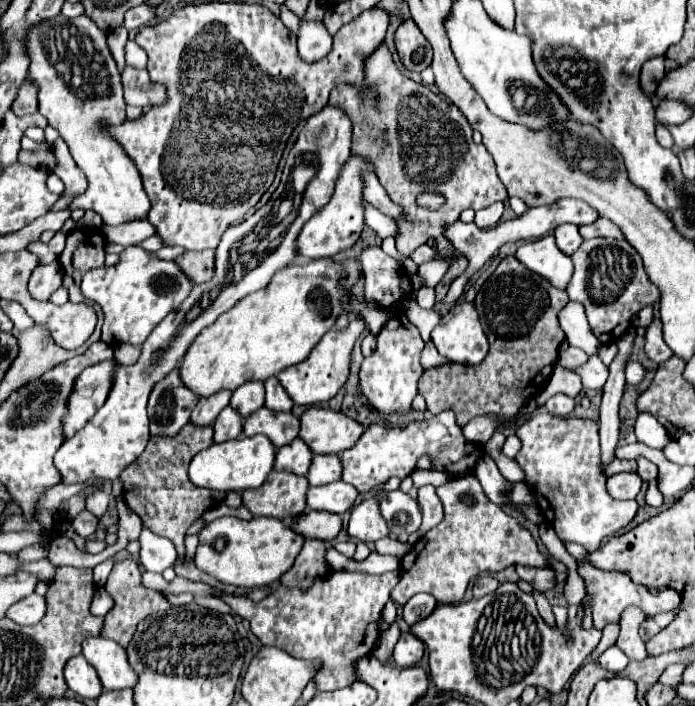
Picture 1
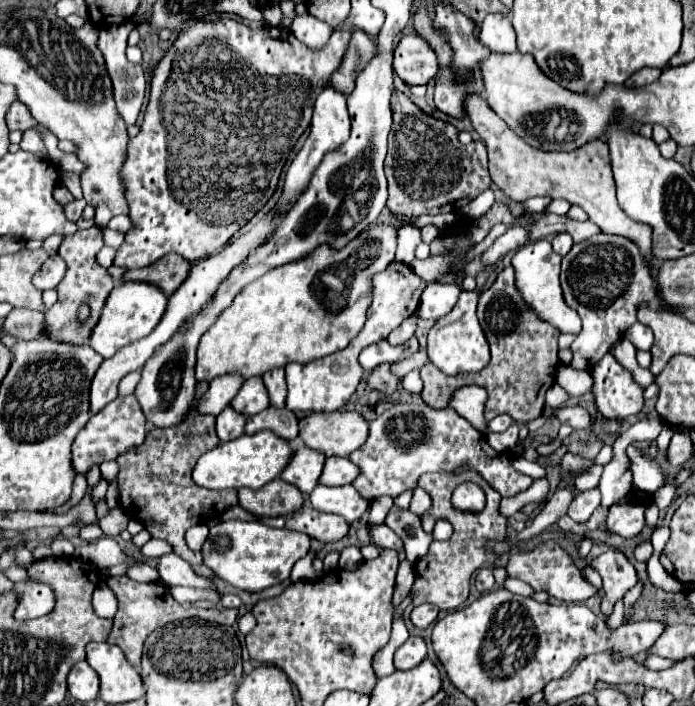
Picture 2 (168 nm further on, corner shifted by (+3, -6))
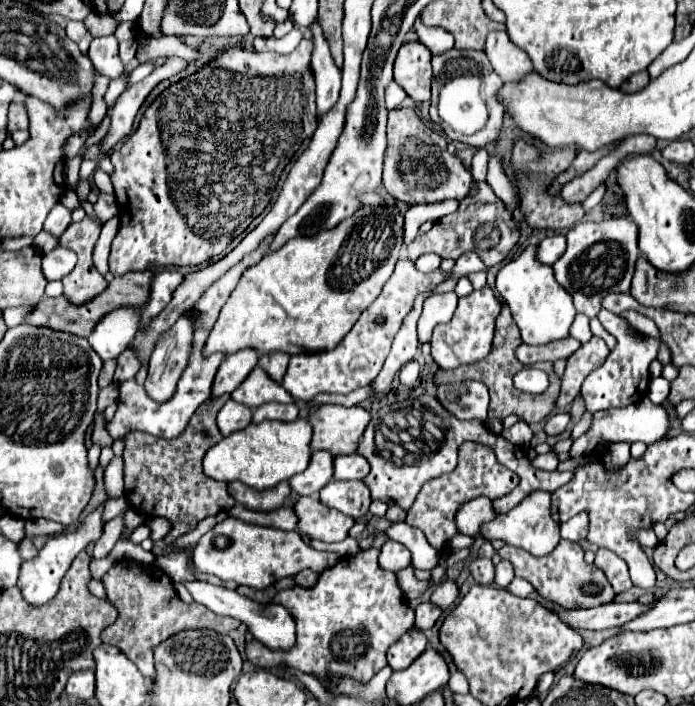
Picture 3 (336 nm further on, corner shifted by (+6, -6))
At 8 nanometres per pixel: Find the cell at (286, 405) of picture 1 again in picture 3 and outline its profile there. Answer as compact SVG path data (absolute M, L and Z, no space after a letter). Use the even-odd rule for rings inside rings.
M270 354L268 358L260 358L258 366L274 380L274 382L282 382L284 374L286 374L286 366L288 366L288 354Z

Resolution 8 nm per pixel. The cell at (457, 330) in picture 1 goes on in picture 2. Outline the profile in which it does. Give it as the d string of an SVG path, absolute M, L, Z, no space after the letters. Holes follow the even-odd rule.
M463 290L453 312L437 320L435 326L429 330L429 336L427 336L429 360L445 374L455 376L465 372L479 372L489 364L489 342L477 320L477 302L479 302L477 292Z

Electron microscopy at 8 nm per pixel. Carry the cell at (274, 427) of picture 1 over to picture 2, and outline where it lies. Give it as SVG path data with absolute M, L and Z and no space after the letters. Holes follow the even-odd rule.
M269 406L263 412L247 418L245 434L255 434L259 430L271 430L285 440L295 440L297 430L299 430L297 428L297 416L295 416L295 412L291 412L287 408Z

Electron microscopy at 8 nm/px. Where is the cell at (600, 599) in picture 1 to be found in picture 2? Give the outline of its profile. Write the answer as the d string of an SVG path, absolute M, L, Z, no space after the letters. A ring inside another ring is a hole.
M607 550L607 552L599 554L591 562L591 566L595 566L603 578L601 610L609 616L613 612L615 602L621 600L631 586L635 586L635 582L637 582L635 566L619 550Z

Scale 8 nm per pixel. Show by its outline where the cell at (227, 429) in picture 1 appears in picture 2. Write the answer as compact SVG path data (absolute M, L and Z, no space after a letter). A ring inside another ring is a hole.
M227 406L219 416L217 416L217 436L221 442L227 440L235 440L239 436L243 436L245 430L245 416L235 412L231 406Z

